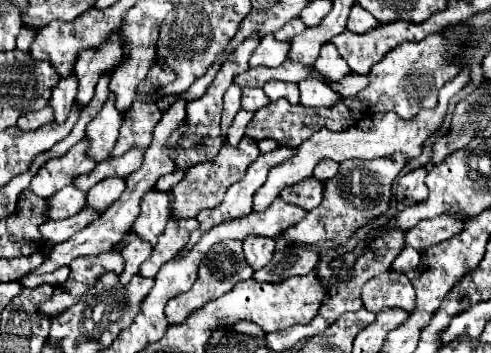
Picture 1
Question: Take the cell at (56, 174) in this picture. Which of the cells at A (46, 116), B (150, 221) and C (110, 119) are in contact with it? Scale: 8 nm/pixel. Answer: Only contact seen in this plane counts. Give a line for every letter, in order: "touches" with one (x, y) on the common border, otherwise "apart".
A: apart
B: apart
C: touches (87, 149)

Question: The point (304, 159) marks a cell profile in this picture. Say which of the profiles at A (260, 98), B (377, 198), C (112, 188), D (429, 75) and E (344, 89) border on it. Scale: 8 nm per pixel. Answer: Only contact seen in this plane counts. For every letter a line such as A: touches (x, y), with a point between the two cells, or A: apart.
A: apart
B: touches (376, 158)
C: apart
D: touches (362, 118)
E: apart

